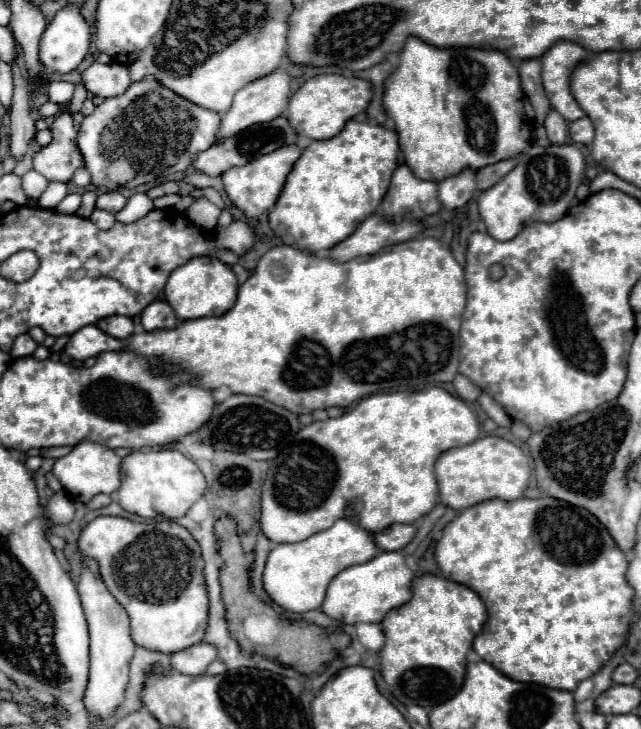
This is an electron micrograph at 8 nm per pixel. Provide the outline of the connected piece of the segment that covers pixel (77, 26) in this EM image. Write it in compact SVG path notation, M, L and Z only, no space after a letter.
M70 3L50 21L40 39L40 61L48 73L70 73L80 65L90 47L92 31L80 7Z

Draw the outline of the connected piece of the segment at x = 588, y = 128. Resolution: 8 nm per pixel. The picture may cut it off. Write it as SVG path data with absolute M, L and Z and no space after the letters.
M582 117L578 121L572 121L570 123L570 137L572 137L574 143L580 143L580 145L592 143L592 139L594 139L592 121L588 117Z

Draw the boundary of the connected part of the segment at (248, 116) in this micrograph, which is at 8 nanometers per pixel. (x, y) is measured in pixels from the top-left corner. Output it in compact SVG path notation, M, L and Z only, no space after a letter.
M276 69L256 81L250 81L246 87L242 87L236 97L234 97L234 103L230 107L230 111L224 113L222 117L222 125L220 125L220 133L218 133L218 139L220 137L232 137L232 133L240 133L244 129L248 129L250 125L256 125L256 123L268 123L276 117L280 117L286 107L288 107L288 97L290 97L290 81L292 77L282 71L282 69Z

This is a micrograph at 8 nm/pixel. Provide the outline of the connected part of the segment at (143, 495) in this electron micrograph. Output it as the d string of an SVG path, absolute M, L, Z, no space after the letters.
M138 449L122 461L122 485L116 491L118 503L140 517L154 519L158 515L168 519L184 517L186 511L204 495L206 481L198 465L174 449Z

